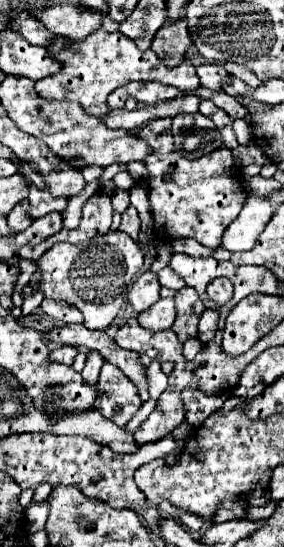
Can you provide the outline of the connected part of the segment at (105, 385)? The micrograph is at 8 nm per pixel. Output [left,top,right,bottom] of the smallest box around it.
[95,361,141,425]

